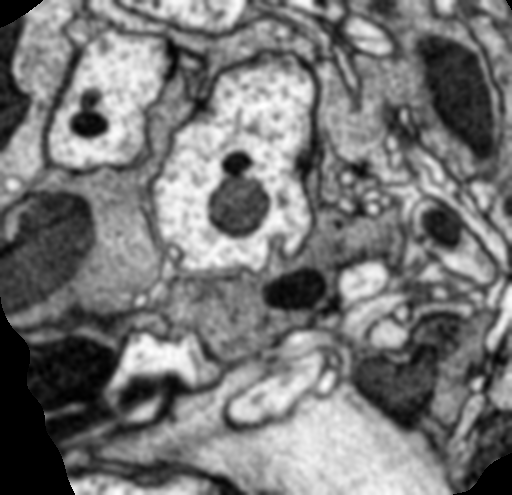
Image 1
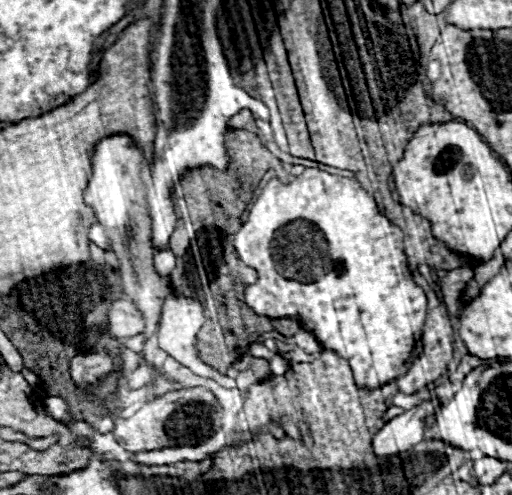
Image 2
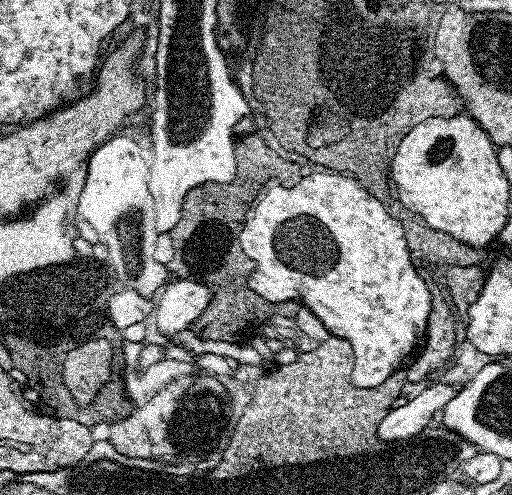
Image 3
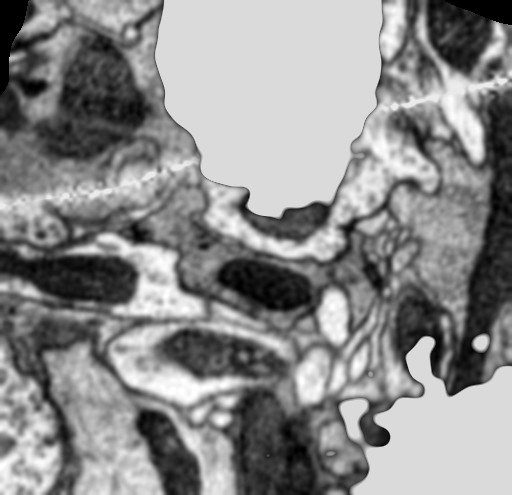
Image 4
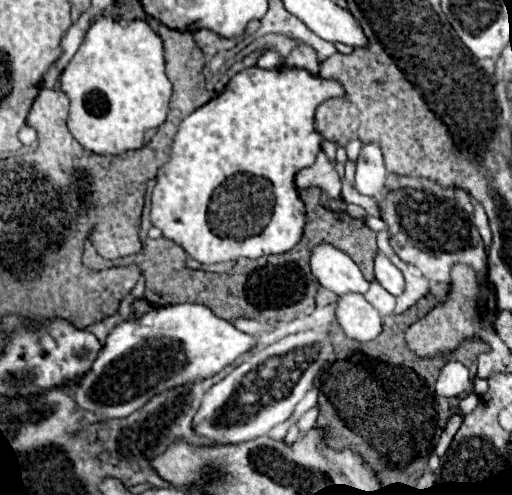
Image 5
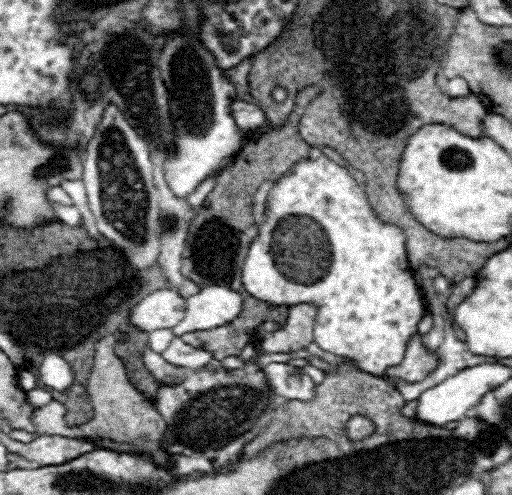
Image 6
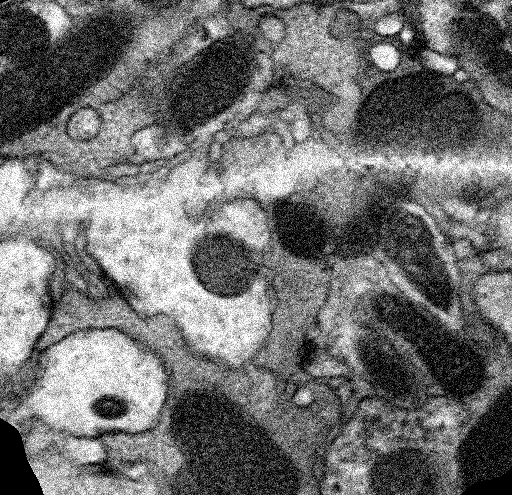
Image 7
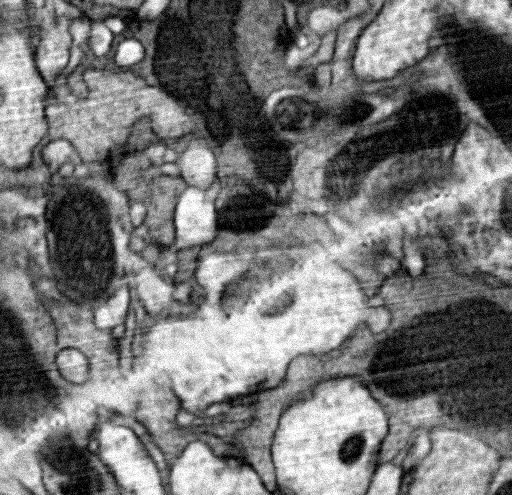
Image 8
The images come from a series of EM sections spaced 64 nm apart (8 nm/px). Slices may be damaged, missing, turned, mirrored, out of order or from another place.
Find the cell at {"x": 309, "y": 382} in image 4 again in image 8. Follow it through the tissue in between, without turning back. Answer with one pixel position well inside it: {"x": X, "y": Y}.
{"x": 198, "y": 167}

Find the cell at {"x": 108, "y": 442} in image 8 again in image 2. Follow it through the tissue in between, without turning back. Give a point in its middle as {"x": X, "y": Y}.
{"x": 400, "y": 433}

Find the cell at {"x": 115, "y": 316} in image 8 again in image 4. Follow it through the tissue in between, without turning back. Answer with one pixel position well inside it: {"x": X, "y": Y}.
{"x": 401, "y": 258}

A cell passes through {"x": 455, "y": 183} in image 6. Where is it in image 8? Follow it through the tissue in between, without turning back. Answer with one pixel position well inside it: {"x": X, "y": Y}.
{"x": 326, "y": 448}

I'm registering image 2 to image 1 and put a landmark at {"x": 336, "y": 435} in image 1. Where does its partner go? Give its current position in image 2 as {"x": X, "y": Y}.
{"x": 53, "y": 226}

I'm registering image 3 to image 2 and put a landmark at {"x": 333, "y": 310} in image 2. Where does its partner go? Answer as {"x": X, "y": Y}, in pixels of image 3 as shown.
{"x": 340, "y": 300}

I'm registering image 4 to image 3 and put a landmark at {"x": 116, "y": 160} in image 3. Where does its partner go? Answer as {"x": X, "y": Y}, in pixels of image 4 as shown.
{"x": 132, "y": 358}

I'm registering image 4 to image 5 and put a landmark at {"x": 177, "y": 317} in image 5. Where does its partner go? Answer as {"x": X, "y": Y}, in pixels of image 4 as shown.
{"x": 147, "y": 252}

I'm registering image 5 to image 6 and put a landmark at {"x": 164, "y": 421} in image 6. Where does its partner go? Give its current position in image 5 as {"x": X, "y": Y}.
{"x": 452, "y": 262}

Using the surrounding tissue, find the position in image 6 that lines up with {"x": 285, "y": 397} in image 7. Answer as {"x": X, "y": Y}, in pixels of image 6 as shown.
{"x": 296, "y": 101}

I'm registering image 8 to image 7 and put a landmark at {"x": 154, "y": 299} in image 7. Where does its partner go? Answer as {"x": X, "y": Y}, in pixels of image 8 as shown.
{"x": 272, "y": 366}

